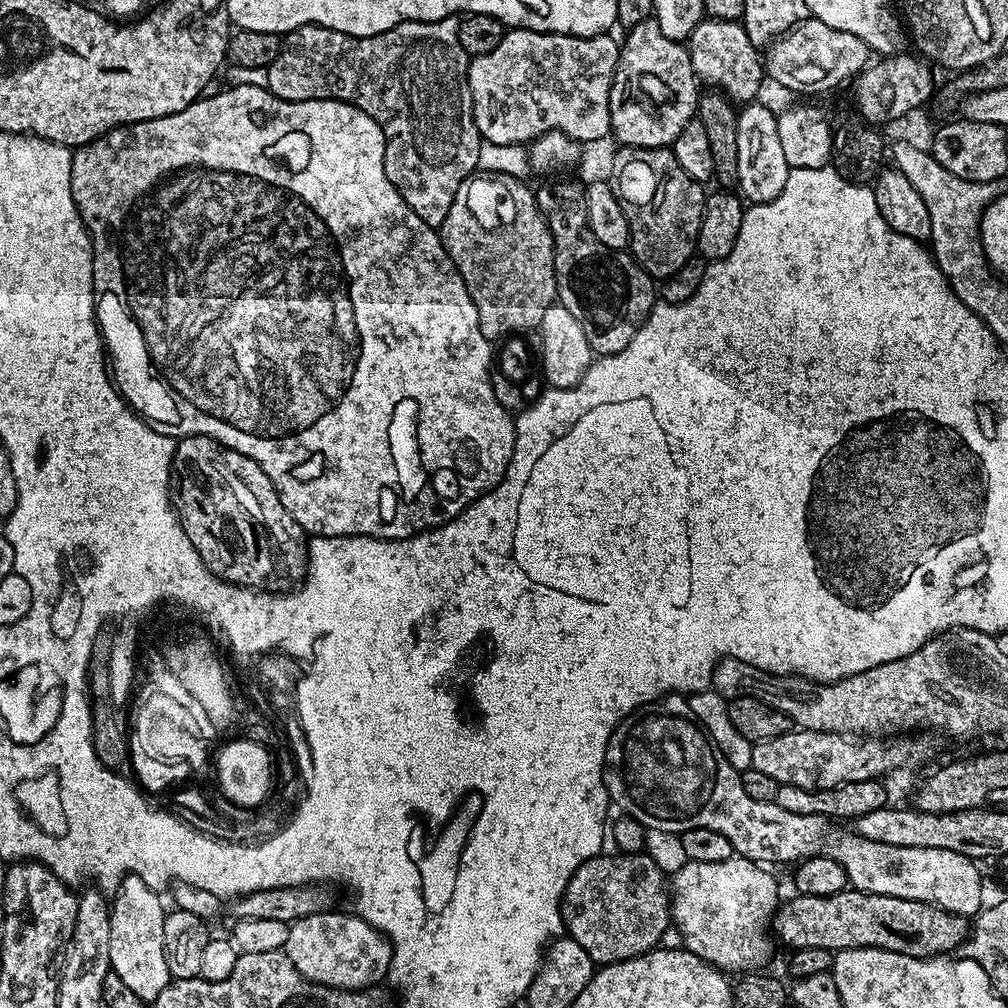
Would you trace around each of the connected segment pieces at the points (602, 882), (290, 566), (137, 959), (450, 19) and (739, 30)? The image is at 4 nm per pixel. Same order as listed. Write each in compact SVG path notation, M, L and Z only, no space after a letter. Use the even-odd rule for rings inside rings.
M601 854L590 858L570 878L564 891L560 915L564 918L567 935L586 954L590 954L593 965L617 964L635 956L652 951L661 943L664 931L670 928L670 892L666 887L666 872L656 865L652 856L645 854Z
M186 436L176 440L168 490L186 538L190 538L202 562L218 580L273 594L287 593L303 581L308 570L306 533L282 506L280 495L258 462L246 458L246 454L238 454L238 450L228 448L225 444L219 444L209 436Z
M127 875L120 882L119 888L115 889L114 895L110 900L110 962L112 963L111 971L118 974L118 978L122 978L122 982L126 982L126 986L130 986L130 990L134 990L134 994L138 994L138 998L154 1002L158 998L158 994L162 994L162 990L170 983L170 977L168 974L168 967L166 966L166 950L164 949L164 943L162 942L162 926L164 925L164 917L166 915L166 907L160 901L161 893L150 887L146 882L142 882L142 878L138 878L134 875Z
M447 16L441 20L404 20L398 26L373 36L351 36L342 34L338 30L323 28L317 24L307 24L301 28L295 28L292 32L283 33L278 58L274 58L272 65L266 69L266 76L268 76L266 87L280 100L314 100L318 96L316 88L332 88L331 95L335 99L344 100L348 104L358 106L358 110L370 114L370 118L374 118L374 122L378 122L378 126L384 131L386 178L390 178L390 182L398 190L398 194L402 194L402 198L410 206L410 210L414 210L414 214L418 214L422 218L422 222L439 229L444 222L444 213L450 210L450 202L454 202L454 194L458 194L458 186L462 186L462 182L477 171L479 148L482 141L472 109L472 91L468 85L470 57L466 54L466 50L462 50L462 42L458 42L459 29L460 20L456 16Z
M705 18L688 35L686 47L697 81L704 83L705 80L709 89L723 92L733 102L752 102L759 97L756 95L760 92L760 83L765 83L766 73L761 53L750 42L743 23Z

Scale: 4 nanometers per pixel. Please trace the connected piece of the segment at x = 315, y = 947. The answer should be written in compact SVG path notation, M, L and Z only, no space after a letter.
M329 910L310 914L288 925L289 937L283 952L290 962L311 984L331 988L366 988L387 977L392 961L392 944L383 932L371 928L355 914Z

